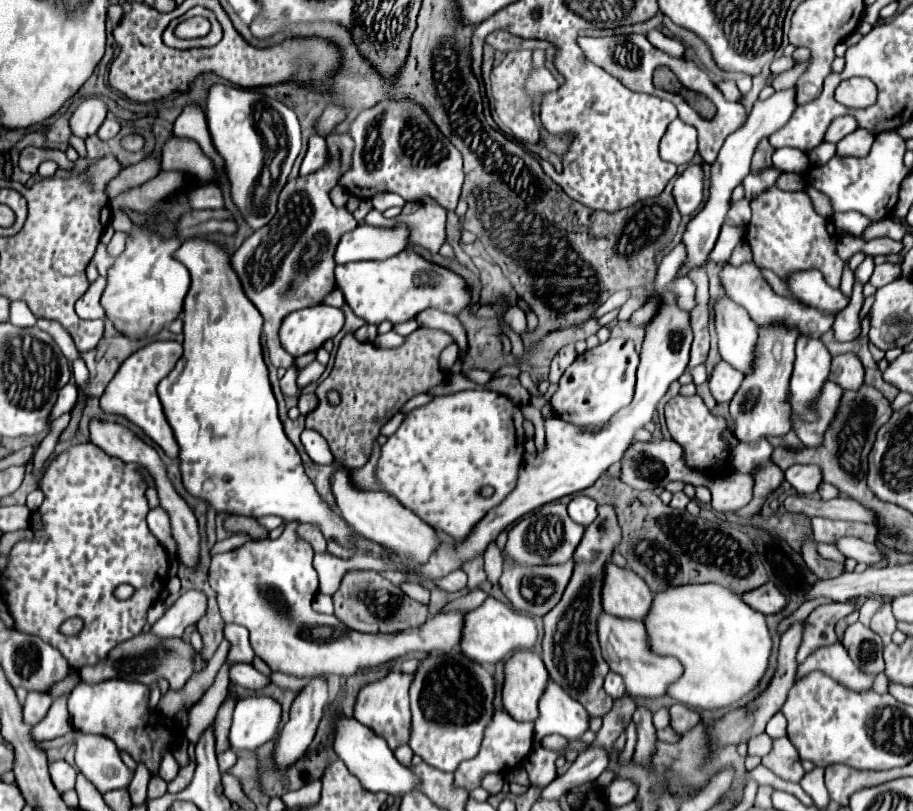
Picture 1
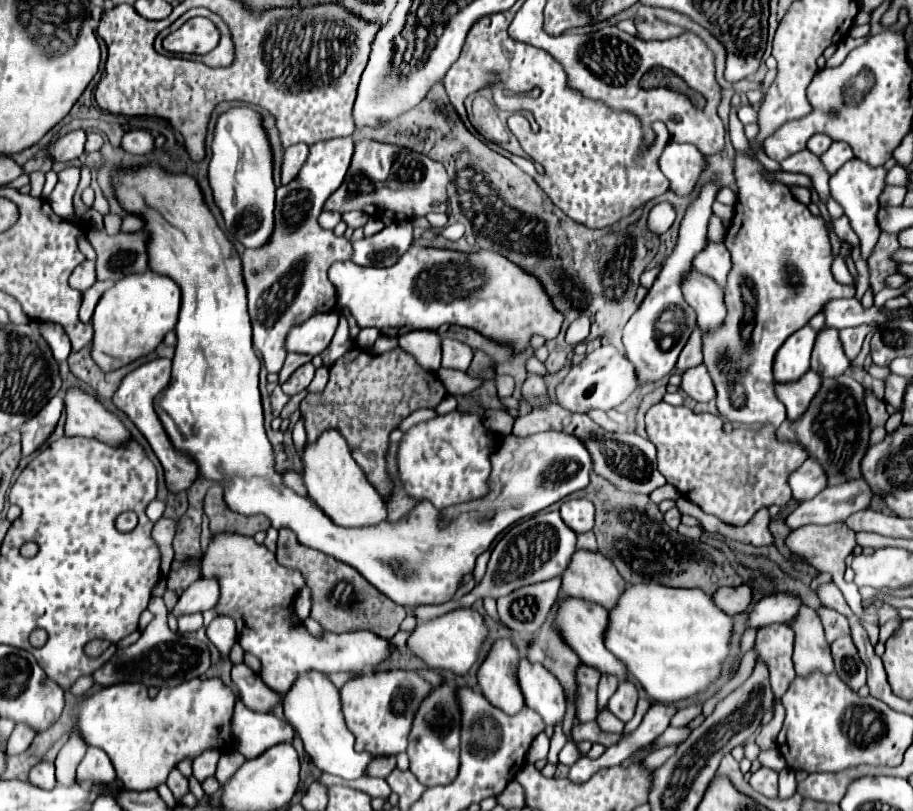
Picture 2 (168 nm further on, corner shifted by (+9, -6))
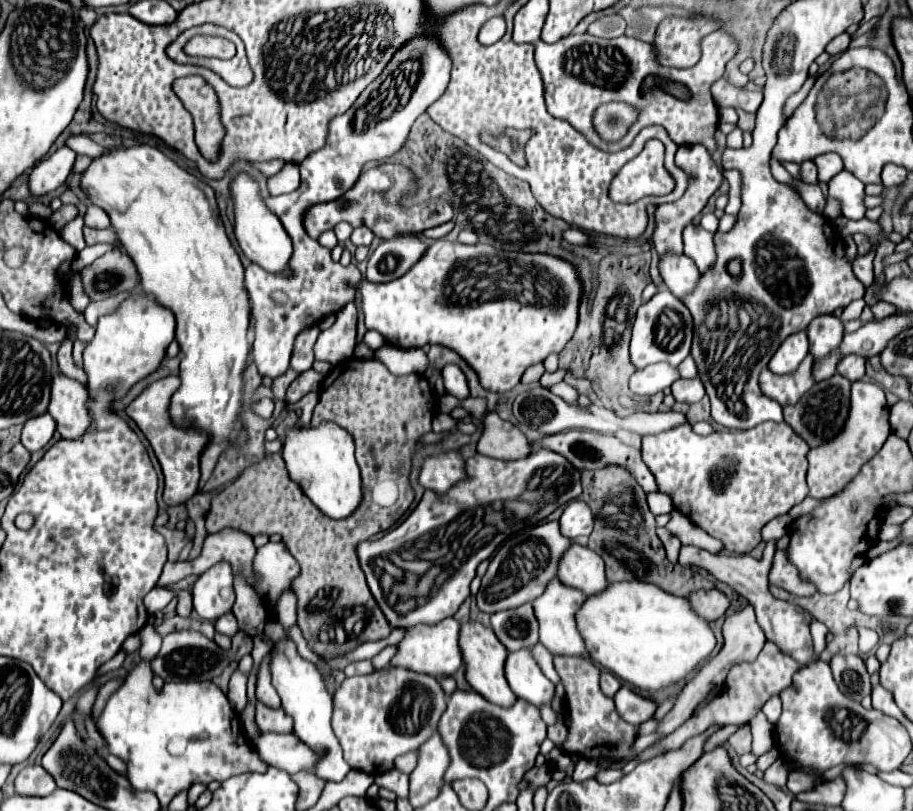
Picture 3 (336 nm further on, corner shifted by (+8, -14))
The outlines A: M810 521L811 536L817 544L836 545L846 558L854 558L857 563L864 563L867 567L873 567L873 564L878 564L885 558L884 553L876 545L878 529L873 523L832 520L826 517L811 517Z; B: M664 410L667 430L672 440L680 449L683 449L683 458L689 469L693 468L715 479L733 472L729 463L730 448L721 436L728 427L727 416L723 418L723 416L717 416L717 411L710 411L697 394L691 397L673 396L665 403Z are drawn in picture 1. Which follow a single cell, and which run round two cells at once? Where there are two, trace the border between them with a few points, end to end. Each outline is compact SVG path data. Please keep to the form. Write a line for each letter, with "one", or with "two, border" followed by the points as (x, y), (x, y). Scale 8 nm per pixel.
A: two, border (875, 543), (865, 541), (859, 537), (843, 536), (836, 544)
B: one

